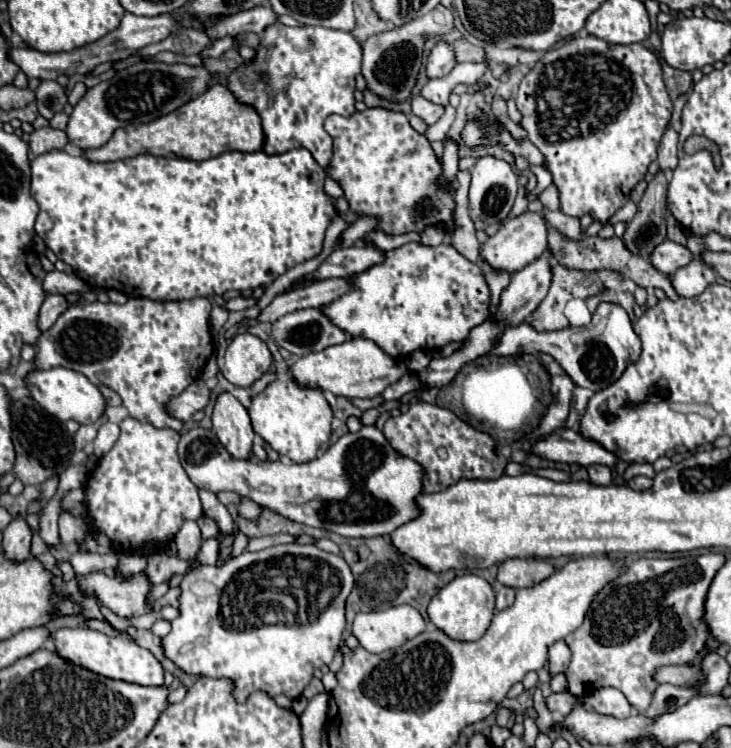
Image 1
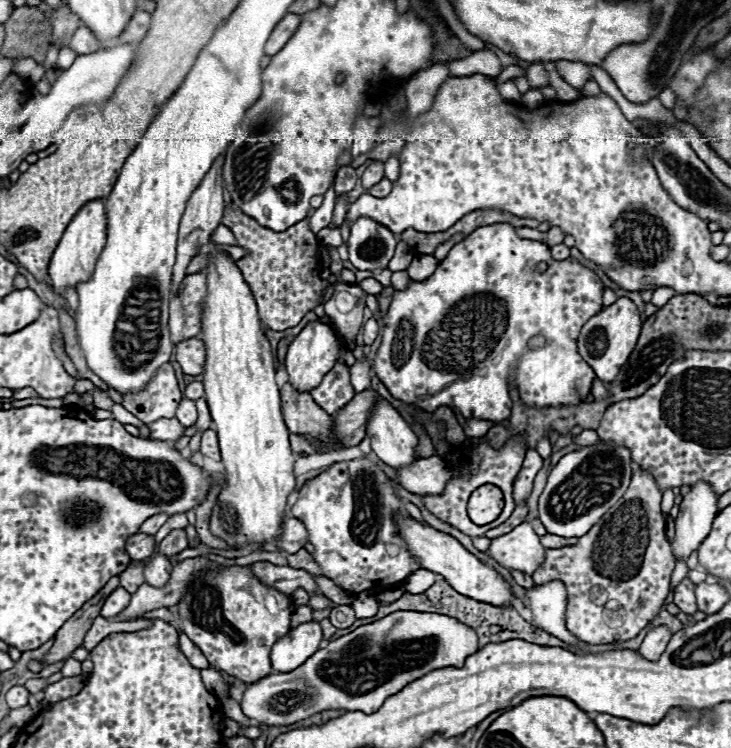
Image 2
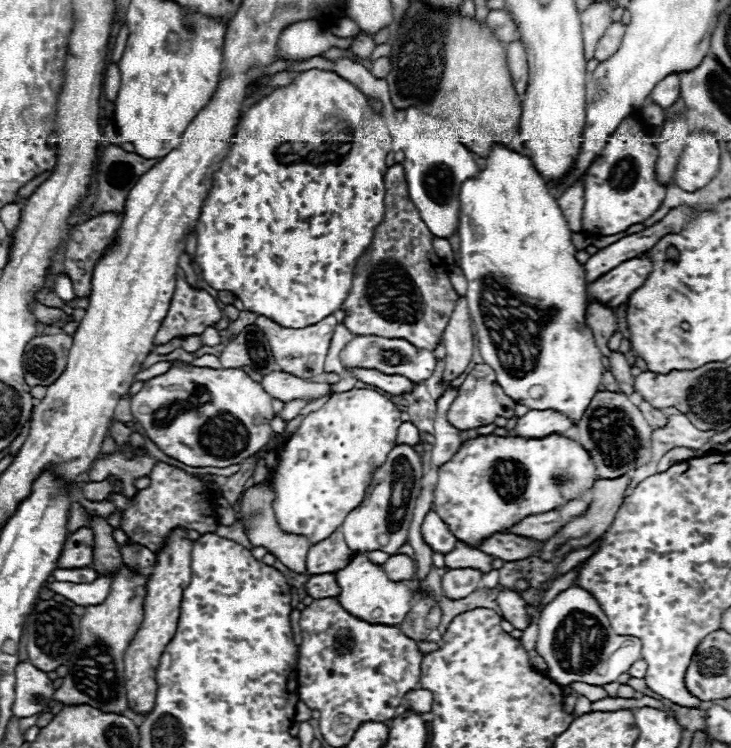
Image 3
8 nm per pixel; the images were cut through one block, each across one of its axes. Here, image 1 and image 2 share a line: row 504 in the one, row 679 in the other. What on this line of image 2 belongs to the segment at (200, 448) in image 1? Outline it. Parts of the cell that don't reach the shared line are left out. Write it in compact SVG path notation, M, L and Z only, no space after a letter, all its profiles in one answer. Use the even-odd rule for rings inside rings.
M400 610L332 640L292 672L270 674L248 684L242 710L248 718L268 726L288 726L316 712L336 708L372 714L388 696L394 696L412 680L446 666L460 668L476 650L478 638L462 622L442 614Z

